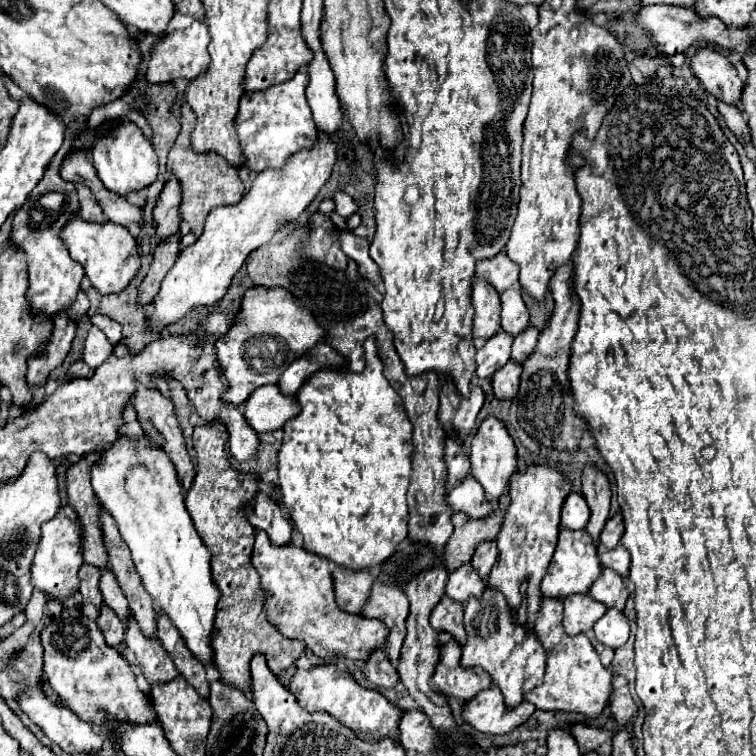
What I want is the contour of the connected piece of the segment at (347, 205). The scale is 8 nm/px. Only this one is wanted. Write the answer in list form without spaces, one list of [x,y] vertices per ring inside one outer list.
[[[336,192],[332,200],[334,200],[334,204],[336,204],[334,210],[336,210],[340,216],[344,216],[344,218],[348,218],[350,214],[354,214],[356,208],[358,208],[356,202],[354,202],[346,192]]]

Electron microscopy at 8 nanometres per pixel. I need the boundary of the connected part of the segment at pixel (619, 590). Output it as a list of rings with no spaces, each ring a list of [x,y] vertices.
[[[608,568],[602,570],[600,578],[592,584],[588,594],[594,600],[606,604],[608,608],[616,608],[616,610],[624,610],[624,604],[628,598],[628,590],[626,590],[622,576],[618,576],[616,572],[612,572]]]

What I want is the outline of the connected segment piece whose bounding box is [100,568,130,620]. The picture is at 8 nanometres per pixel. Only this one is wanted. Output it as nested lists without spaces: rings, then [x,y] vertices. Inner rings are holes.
[[[100,568],[100,590],[102,590],[104,604],[110,606],[122,620],[126,620],[126,616],[130,614],[128,602],[116,582],[116,576],[110,572],[110,568]]]

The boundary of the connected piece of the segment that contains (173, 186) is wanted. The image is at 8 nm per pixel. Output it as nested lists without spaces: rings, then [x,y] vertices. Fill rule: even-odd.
[[[168,176],[168,182],[152,210],[158,240],[162,240],[164,236],[170,236],[172,232],[178,232],[178,226],[180,226],[180,214],[178,214],[180,184],[176,184],[176,182],[178,182],[176,178]]]

